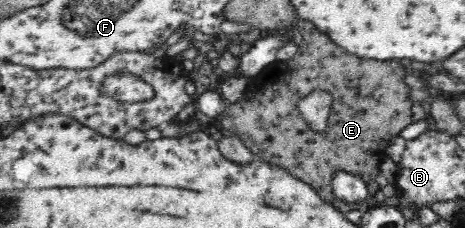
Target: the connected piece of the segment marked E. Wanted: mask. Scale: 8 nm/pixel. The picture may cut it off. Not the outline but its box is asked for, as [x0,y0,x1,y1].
[220,19,428,202]

